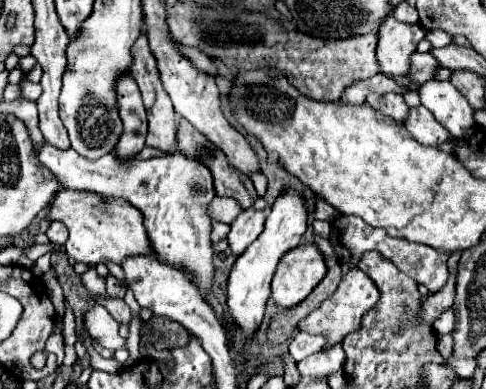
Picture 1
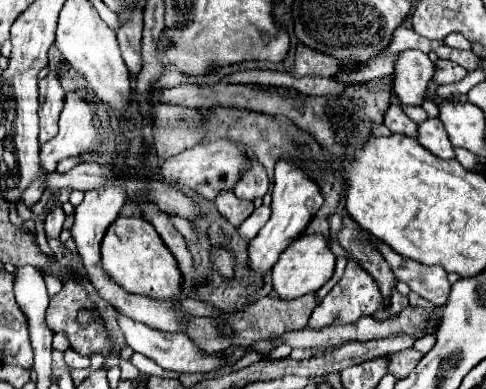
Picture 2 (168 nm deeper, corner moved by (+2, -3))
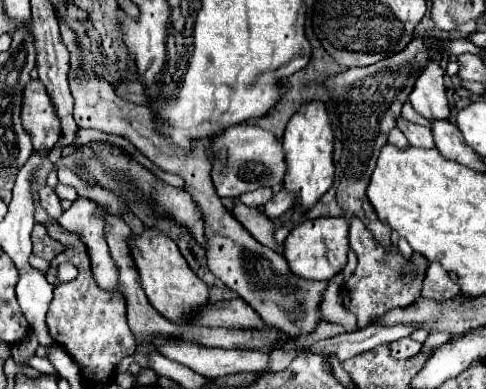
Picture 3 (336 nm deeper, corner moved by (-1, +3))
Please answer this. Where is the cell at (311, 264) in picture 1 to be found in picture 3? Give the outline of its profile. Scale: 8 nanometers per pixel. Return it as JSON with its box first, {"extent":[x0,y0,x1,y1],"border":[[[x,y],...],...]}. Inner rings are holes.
{"extent":[283,216,349,280],"border":[[[323,216],[315,220],[305,220],[289,232],[283,246],[283,256],[287,258],[293,274],[307,280],[331,280],[347,264],[349,220],[345,216]]]}

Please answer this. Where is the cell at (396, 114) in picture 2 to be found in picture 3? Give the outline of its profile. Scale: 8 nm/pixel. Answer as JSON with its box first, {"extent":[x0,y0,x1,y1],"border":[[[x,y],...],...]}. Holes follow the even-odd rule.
{"extent":[397,118,435,148],"border":[[[399,118],[399,120],[397,120],[397,128],[405,134],[405,138],[409,140],[409,146],[417,146],[417,148],[435,148],[431,128],[417,126],[417,124],[413,124],[413,122],[407,122],[405,118]]]}

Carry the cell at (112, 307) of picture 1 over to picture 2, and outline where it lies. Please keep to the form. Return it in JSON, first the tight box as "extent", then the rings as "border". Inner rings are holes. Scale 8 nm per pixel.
{"extent":[118,312,220,372],"border":[[[118,312],[118,324],[120,324],[120,330],[124,332],[124,338],[128,342],[128,346],[134,350],[134,352],[140,352],[144,356],[148,356],[150,360],[154,360],[158,366],[162,366],[164,370],[172,370],[172,372],[210,372],[214,368],[220,366],[220,360],[212,354],[206,354],[202,352],[198,346],[194,346],[194,342],[178,332],[178,334],[172,334],[172,332],[158,332],[156,328],[148,328],[146,324],[140,324],[124,314]]]}

